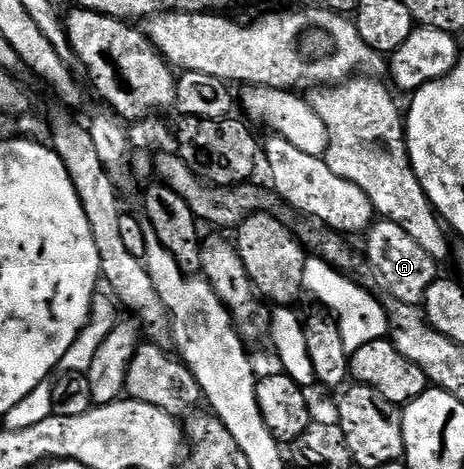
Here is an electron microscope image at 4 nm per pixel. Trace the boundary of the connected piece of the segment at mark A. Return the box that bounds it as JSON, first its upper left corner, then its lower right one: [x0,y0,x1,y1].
[365,219,440,305]

